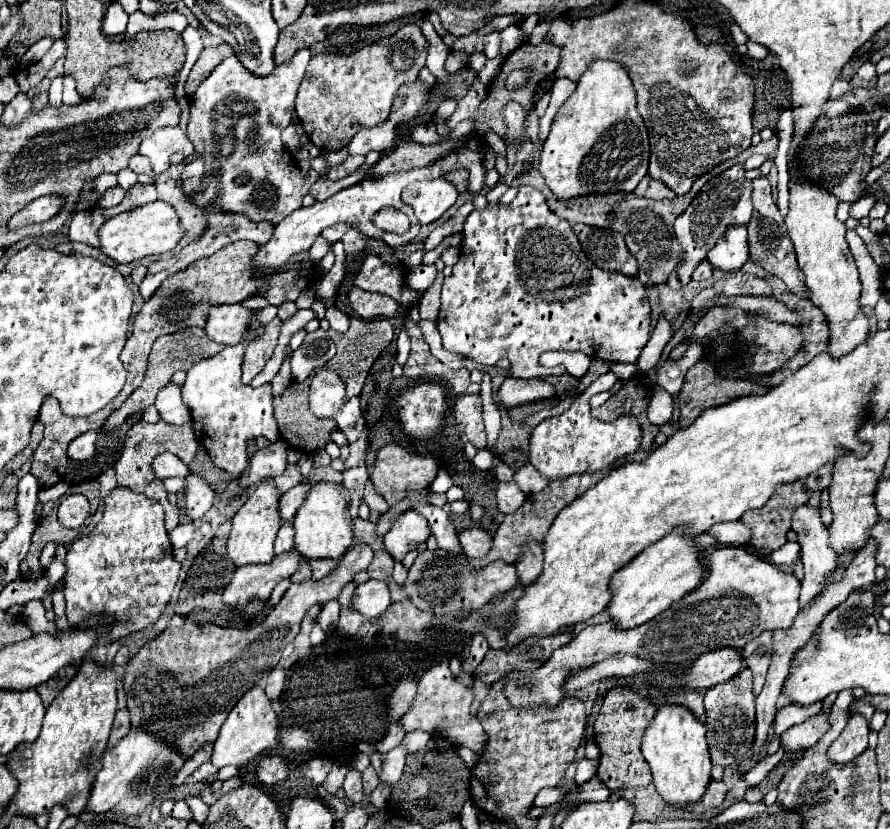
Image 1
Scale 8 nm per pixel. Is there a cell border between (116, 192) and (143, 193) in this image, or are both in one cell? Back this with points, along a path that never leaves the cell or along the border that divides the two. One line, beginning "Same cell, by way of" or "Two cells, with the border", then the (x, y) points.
Two cells, with the border (98, 206), (103, 208), (112, 208), (116, 205), (119, 205), (122, 202), (122, 199), (124, 199), (125, 197), (125, 190)

